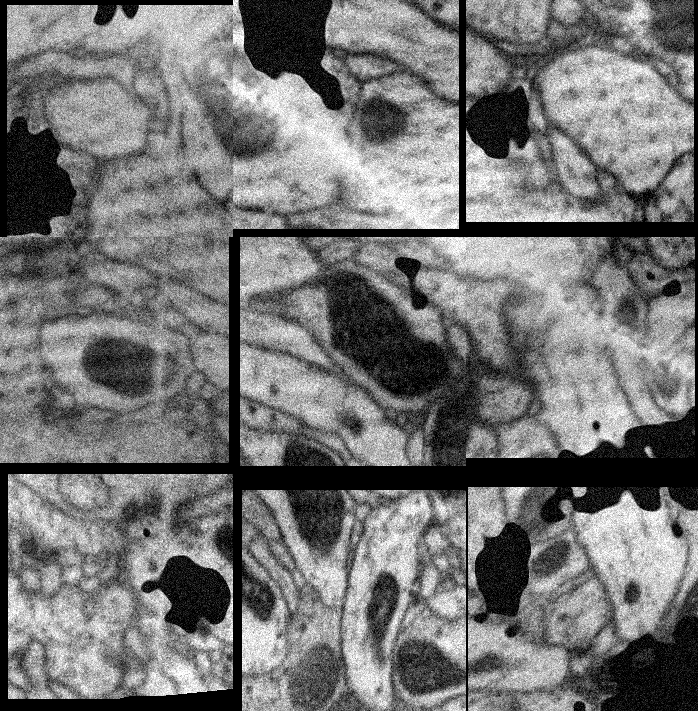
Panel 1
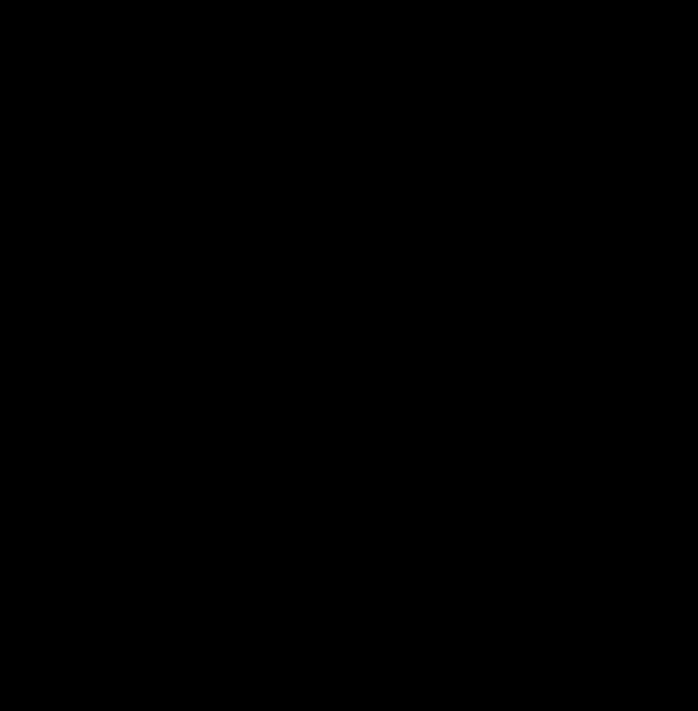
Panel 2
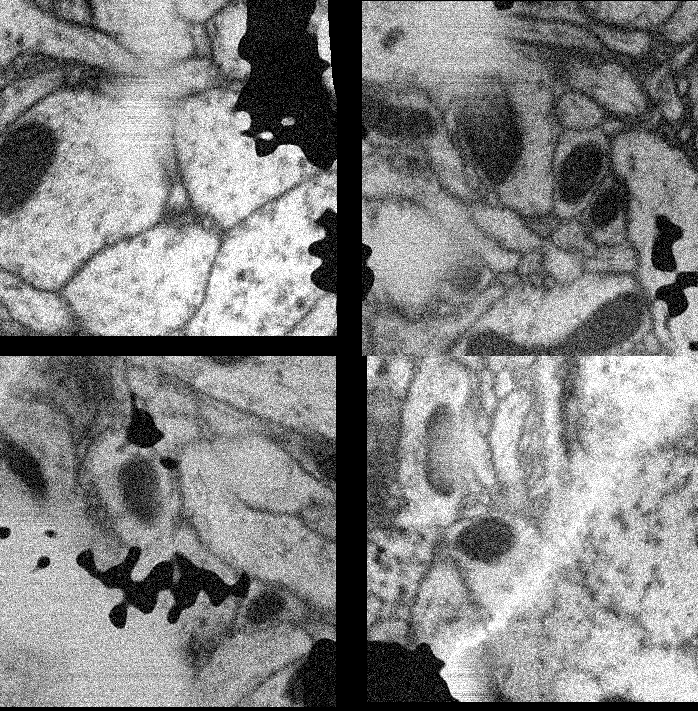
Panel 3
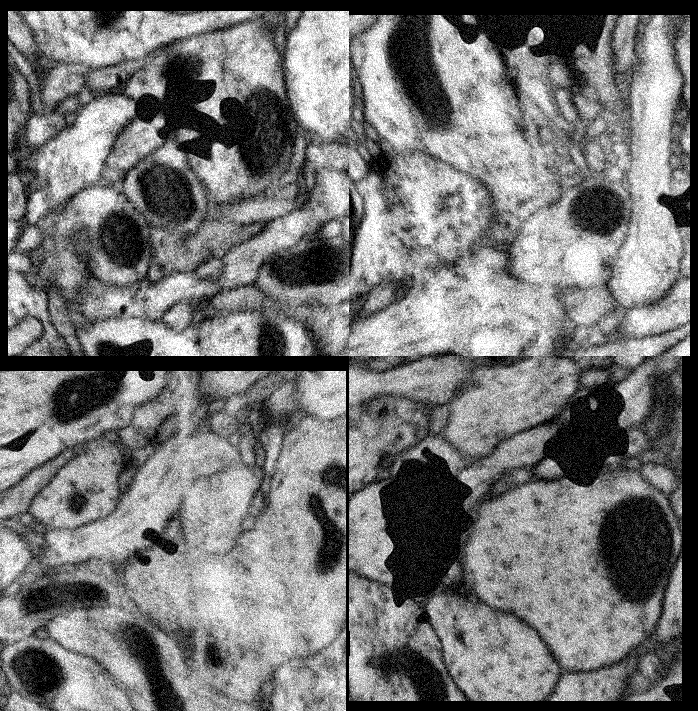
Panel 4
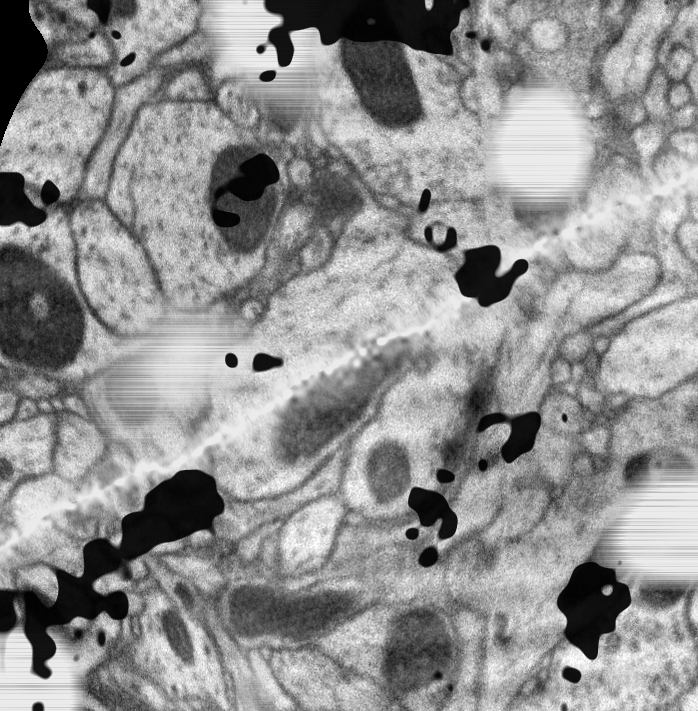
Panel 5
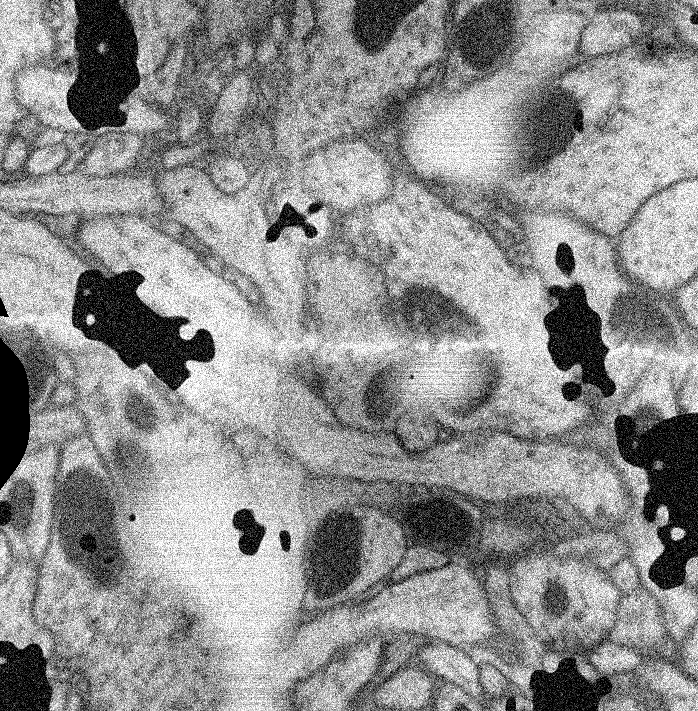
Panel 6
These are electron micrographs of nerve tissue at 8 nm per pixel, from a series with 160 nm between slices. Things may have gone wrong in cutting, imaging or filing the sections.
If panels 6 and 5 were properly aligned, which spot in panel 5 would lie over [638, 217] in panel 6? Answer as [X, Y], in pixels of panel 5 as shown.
[135, 269]

